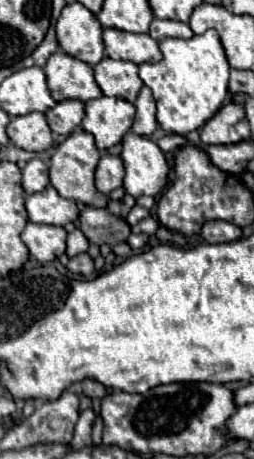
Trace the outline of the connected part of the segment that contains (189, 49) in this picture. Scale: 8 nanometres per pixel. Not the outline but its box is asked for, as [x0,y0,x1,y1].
[140,30,230,134]

